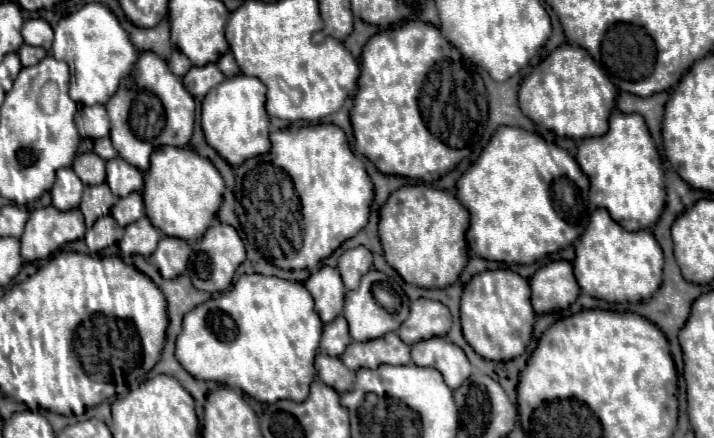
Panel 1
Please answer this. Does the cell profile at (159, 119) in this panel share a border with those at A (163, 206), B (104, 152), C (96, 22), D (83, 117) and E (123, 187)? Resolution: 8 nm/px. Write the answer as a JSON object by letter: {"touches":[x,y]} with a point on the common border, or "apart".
{"A":{"touches":[162,146]},"B":{"touches":[113,146]},"C":{"touches":[123,78]},"D":{"touches":[109,119]},"E":{"touches":[130,163]}}

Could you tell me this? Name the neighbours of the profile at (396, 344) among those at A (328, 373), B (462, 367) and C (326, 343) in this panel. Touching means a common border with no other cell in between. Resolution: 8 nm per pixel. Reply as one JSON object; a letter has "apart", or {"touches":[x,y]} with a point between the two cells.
{"A":{"touches":[345,364]},"B":{"touches":[410,354]},"C":{"touches":[345,349]}}

